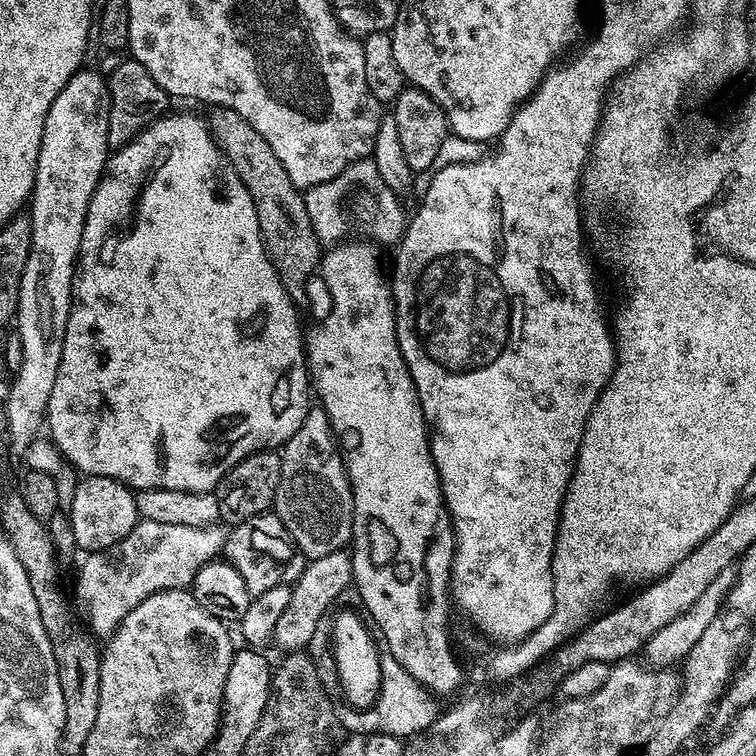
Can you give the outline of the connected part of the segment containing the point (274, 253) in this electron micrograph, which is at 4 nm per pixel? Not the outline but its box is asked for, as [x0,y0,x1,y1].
[210,108,322,306]

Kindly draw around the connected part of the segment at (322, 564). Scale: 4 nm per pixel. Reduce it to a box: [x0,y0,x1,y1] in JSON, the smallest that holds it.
[275,549,352,653]

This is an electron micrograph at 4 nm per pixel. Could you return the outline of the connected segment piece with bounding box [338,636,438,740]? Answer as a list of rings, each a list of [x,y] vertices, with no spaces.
[[[378,636],[375,641],[380,652],[381,664],[378,696],[373,705],[363,710],[351,706],[341,707],[338,712],[338,722],[350,734],[382,733],[406,740],[433,724],[438,715],[438,707],[436,708],[434,704],[433,695],[399,665],[397,658],[389,651],[389,642],[386,638]]]

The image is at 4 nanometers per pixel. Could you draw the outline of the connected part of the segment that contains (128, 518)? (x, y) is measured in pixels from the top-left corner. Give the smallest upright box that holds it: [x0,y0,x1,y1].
[66,476,141,554]

